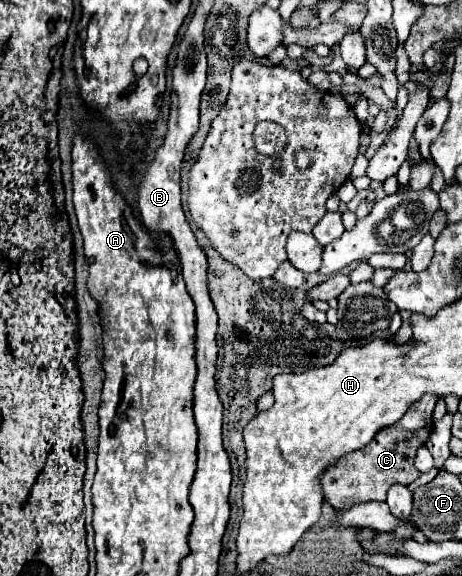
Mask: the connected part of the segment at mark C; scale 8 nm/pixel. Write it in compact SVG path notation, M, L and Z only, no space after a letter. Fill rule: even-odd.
M421 397L397 425L391 425L389 429L377 433L369 445L363 449L351 451L345 457L341 457L337 463L333 463L321 477L321 485L325 491L325 499L335 509L351 509L359 503L367 501L385 501L385 495L393 483L409 485L419 477L419 471L413 465L417 449L429 439L429 433L433 429L433 407L437 403L437 397Z

